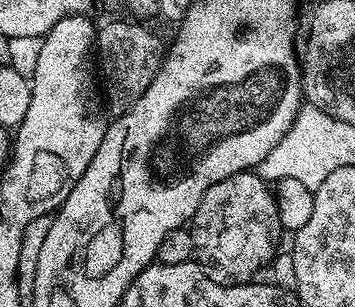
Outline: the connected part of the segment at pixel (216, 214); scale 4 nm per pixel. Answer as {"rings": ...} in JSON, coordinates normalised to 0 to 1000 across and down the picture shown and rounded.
{"rings":[[[721,554],[676,557],[577,619],[561,655],[561,681],[544,697],[538,749],[552,853],[563,857],[594,915],[656,935],[665,922],[721,912],[724,879],[732,870],[755,873],[786,818],[780,762],[794,762],[797,743],[780,678],[780,638]]]}

